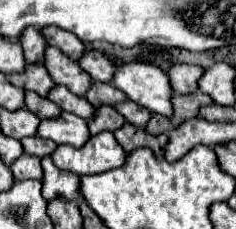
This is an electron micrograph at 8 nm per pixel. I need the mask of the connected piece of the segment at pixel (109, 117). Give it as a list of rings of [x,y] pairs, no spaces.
[[[101,106],[97,108],[95,116],[89,120],[89,132],[95,136],[99,132],[115,132],[119,126],[125,124],[125,118],[111,106]]]

